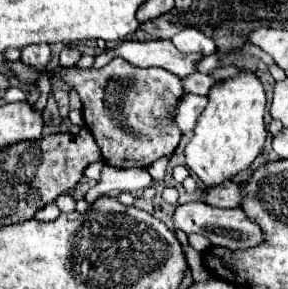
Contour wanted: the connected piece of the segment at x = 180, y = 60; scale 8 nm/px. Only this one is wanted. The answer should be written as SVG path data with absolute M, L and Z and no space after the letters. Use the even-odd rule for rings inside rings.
M170 39L156 41L122 41L114 51L106 49L92 63L92 69L102 69L112 57L122 57L136 67L164 67L178 77L188 77L196 73L198 61L204 57L200 53L180 53Z

